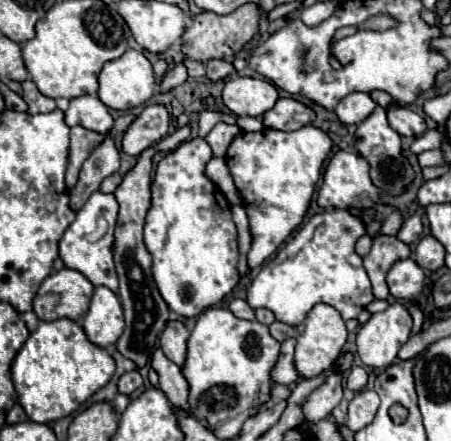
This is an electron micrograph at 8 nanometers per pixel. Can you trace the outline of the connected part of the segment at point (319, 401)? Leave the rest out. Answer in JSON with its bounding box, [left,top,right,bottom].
[300,373,342,423]

